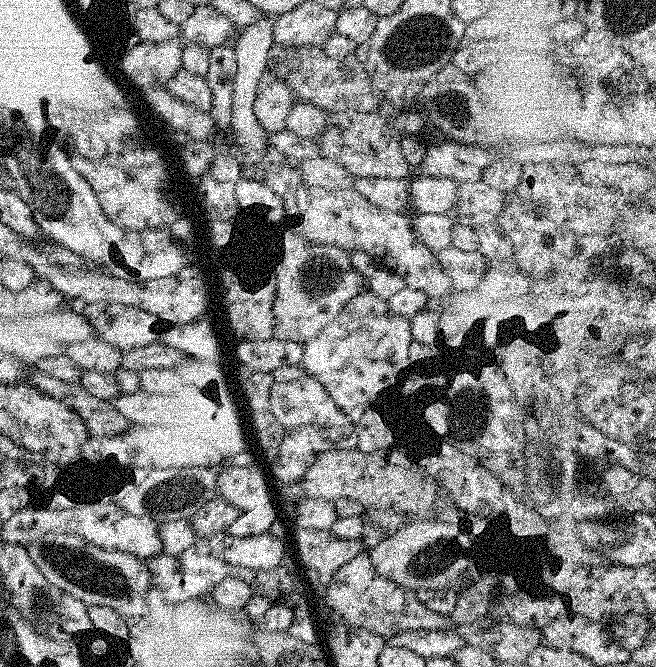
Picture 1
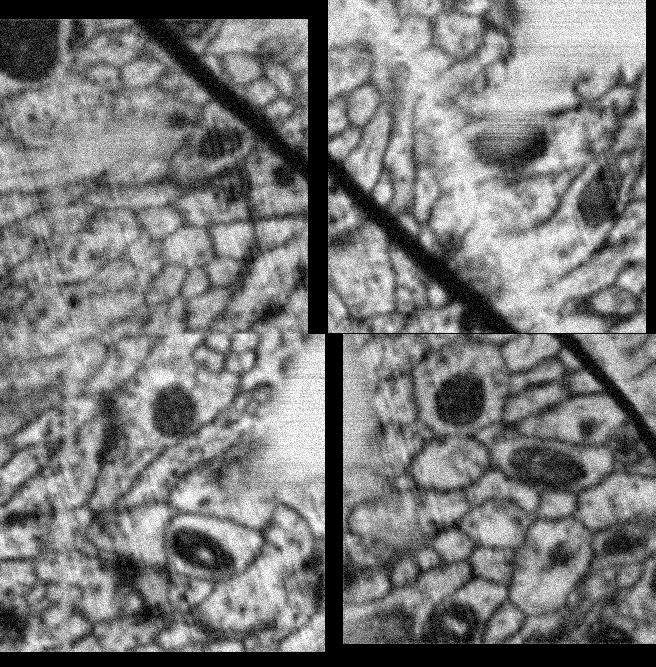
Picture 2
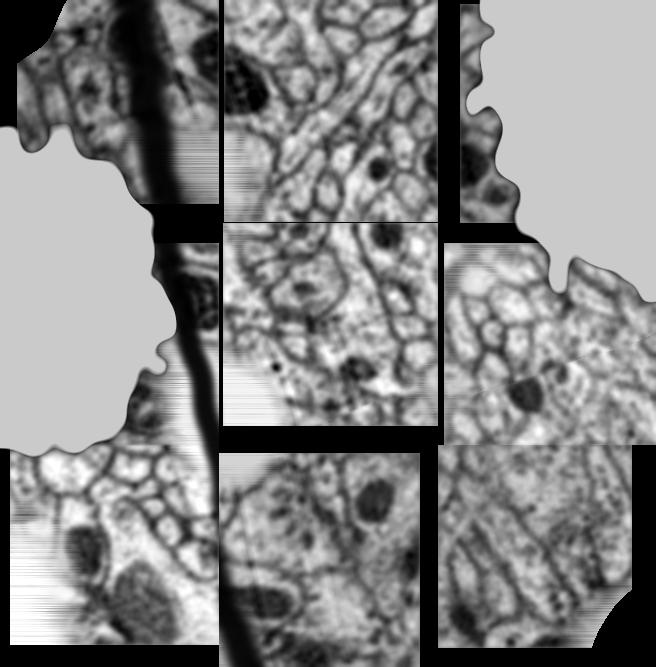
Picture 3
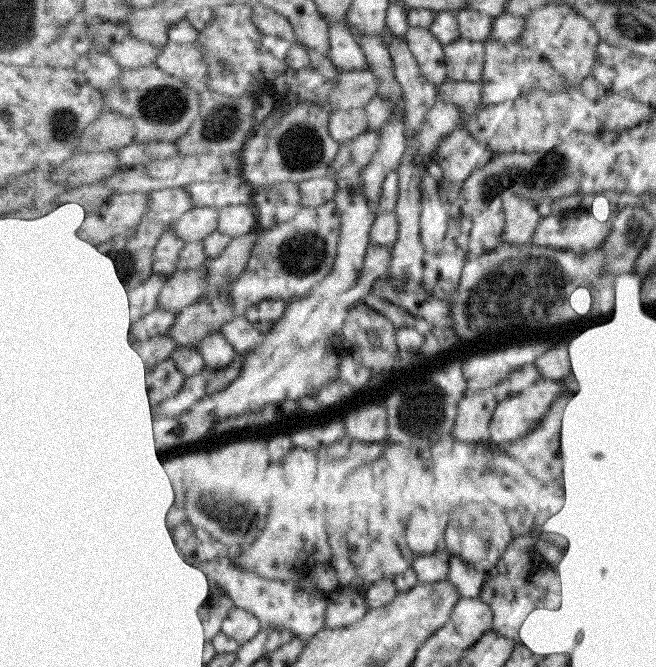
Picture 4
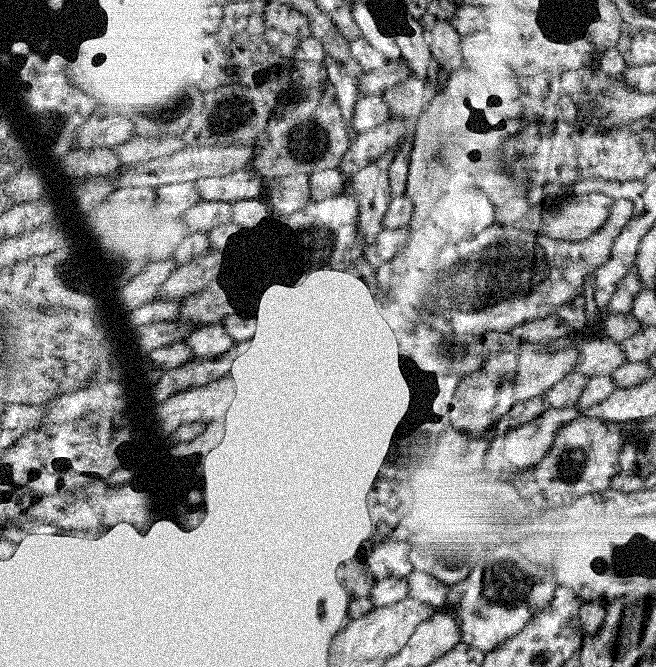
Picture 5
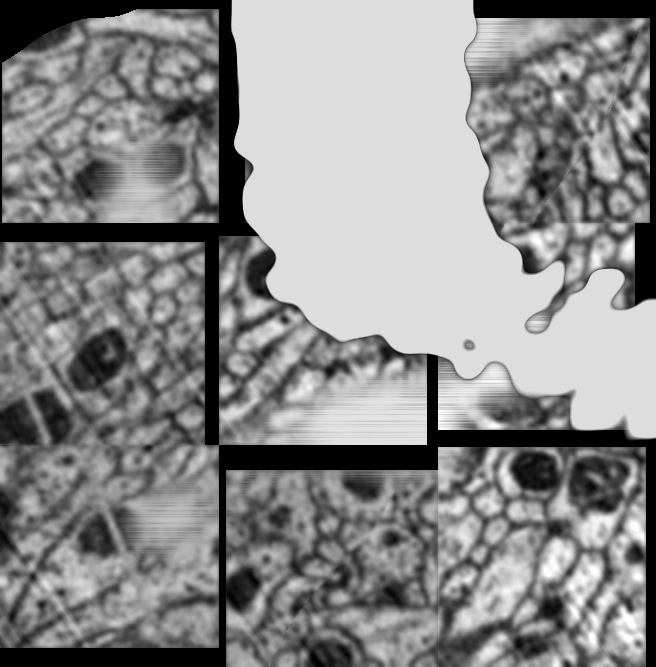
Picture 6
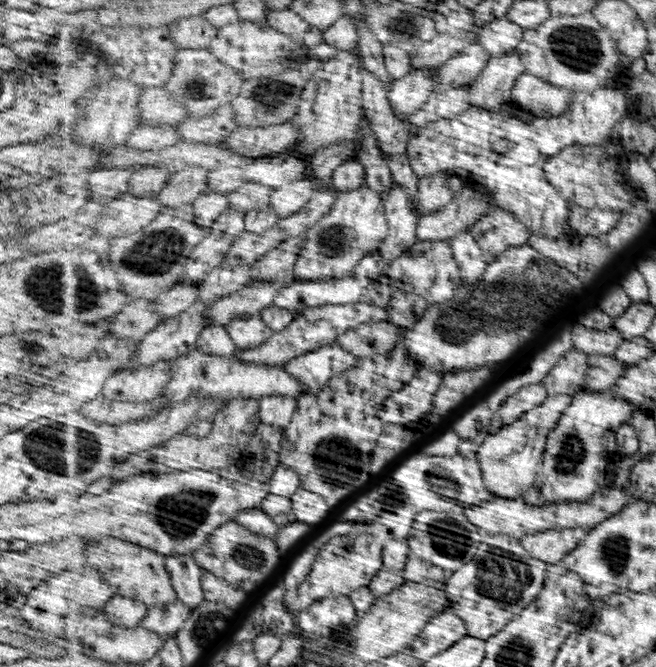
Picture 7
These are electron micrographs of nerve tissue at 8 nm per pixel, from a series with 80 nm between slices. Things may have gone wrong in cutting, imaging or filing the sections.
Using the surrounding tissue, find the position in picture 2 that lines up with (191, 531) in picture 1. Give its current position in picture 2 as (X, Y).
(529, 501)

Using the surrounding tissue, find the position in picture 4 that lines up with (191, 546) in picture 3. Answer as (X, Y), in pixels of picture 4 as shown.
(361, 597)

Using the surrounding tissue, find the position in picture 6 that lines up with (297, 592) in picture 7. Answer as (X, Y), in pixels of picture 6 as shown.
(436, 600)

